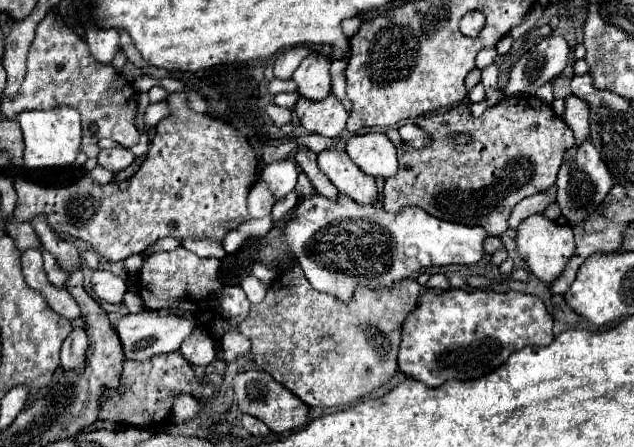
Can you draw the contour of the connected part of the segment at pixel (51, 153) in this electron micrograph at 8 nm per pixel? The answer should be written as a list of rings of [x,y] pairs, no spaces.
[[[72,107],[54,111],[22,111],[18,123],[24,135],[24,163],[32,169],[72,165],[80,151],[80,115]]]

